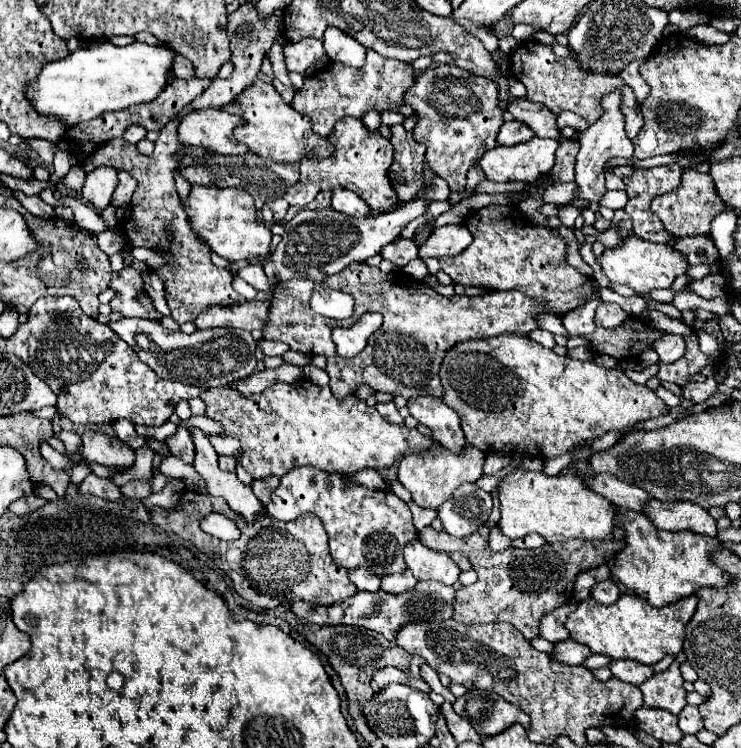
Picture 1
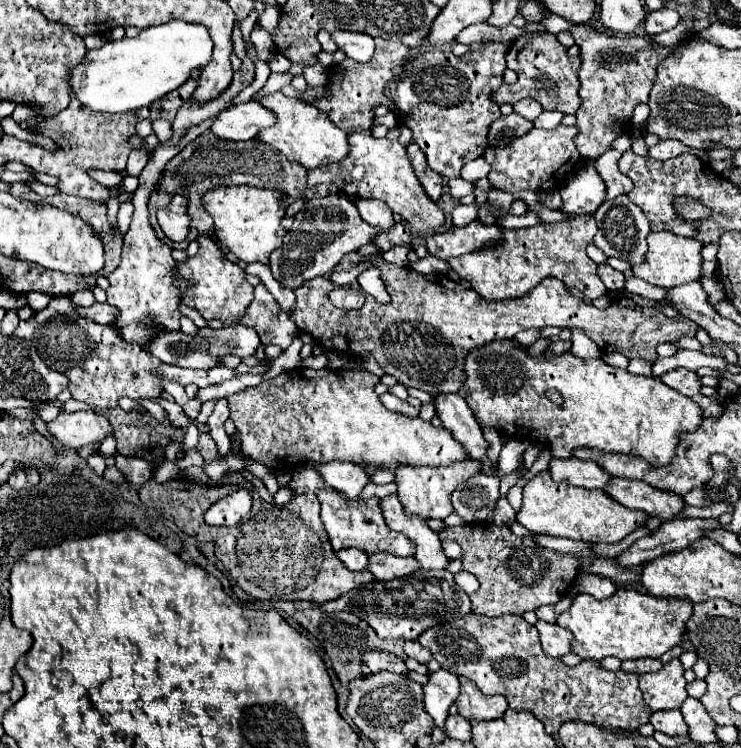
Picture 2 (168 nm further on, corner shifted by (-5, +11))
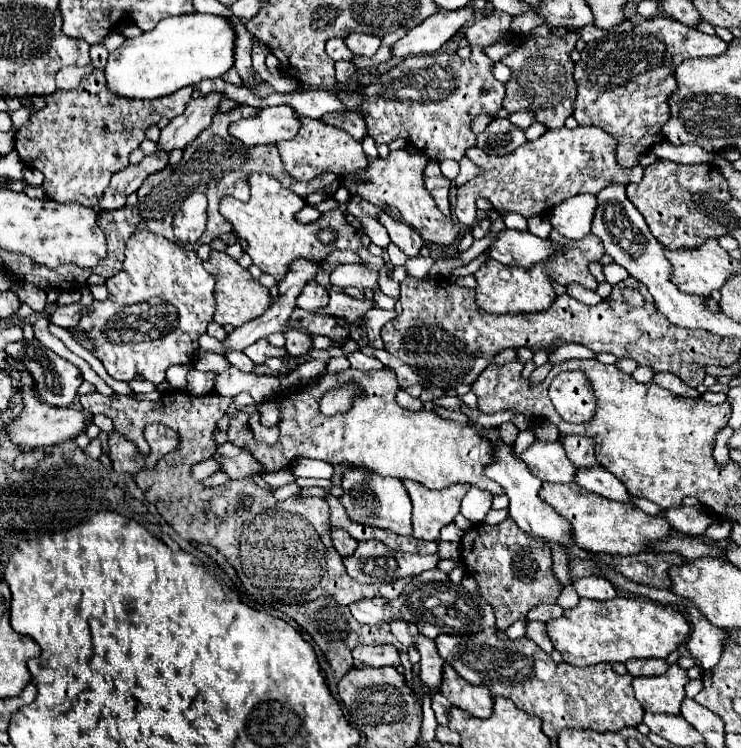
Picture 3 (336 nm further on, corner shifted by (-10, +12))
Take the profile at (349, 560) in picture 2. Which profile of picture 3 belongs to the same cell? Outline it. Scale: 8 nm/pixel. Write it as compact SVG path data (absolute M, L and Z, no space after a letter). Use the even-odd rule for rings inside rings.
M332 530L332 542L342 558L352 556L354 550L358 548L358 542L354 538L350 538L350 536L346 536L346 532L338 532L338 530Z

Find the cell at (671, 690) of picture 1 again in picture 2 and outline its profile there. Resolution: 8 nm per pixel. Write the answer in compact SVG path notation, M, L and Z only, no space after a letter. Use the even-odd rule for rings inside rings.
M671 659L657 673L645 673L639 677L639 689L643 693L645 703L651 711L667 711L679 709L687 699L685 677L679 659Z

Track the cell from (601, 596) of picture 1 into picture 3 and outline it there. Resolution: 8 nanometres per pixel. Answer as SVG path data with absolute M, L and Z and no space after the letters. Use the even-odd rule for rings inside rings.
M602 576L582 578L574 582L574 588L580 594L580 598L590 598L590 600L612 600L616 596L614 584Z

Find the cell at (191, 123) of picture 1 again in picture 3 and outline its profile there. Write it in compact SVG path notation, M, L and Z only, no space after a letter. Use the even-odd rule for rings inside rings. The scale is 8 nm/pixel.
M290 106L262 108L256 116L240 118L230 124L228 132L246 146L274 144L278 140L290 140L298 132L300 124L296 112Z

